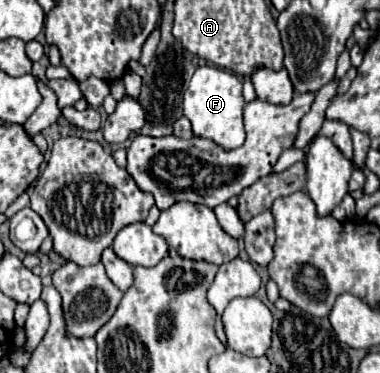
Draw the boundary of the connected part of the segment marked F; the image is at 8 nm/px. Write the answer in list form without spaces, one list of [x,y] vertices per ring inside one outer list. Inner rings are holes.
[[[201,66],[195,70],[183,98],[183,114],[193,124],[193,134],[211,138],[225,150],[239,148],[245,142],[243,130],[243,82],[229,70],[217,66]]]

